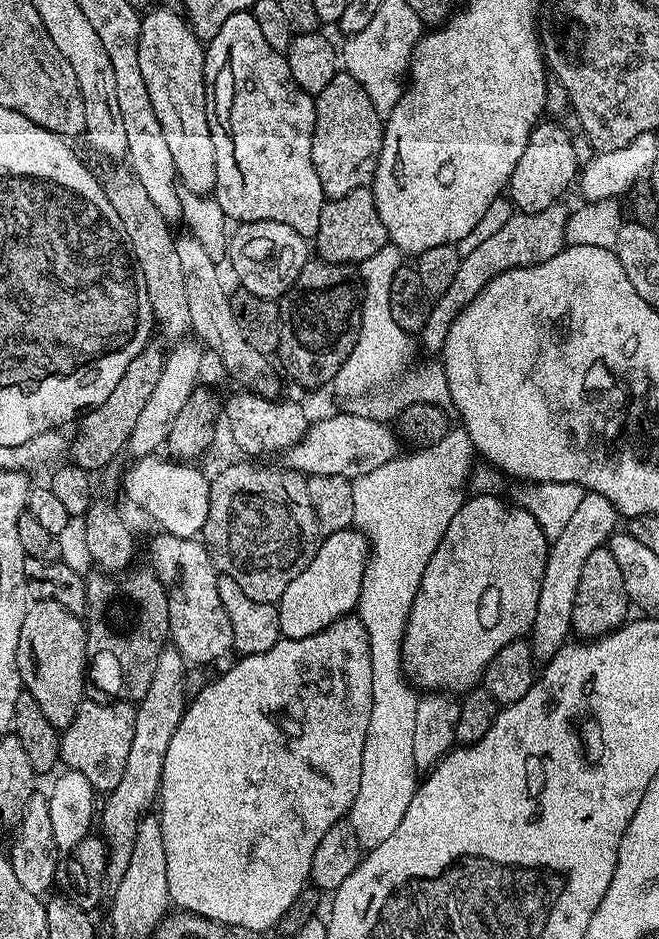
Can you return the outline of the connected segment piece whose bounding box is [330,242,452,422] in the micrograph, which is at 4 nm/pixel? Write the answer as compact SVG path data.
M389 242L382 246L382 250L370 254L370 258L366 258L358 265L364 298L360 337L356 348L350 350L350 358L342 362L342 370L338 370L338 374L332 379L330 385L331 391L336 391L337 398L344 403L341 404L343 411L388 422L399 416L400 412L412 403L430 403L431 406L438 406L445 410L452 408L450 382L446 382L446 374L439 363L420 364L417 368L412 368L407 372L408 359L412 356L413 337L404 332L402 326L394 322L394 314L390 314L390 285L394 283L394 274L398 274L398 270L405 267L405 264L405 253L397 250Z

